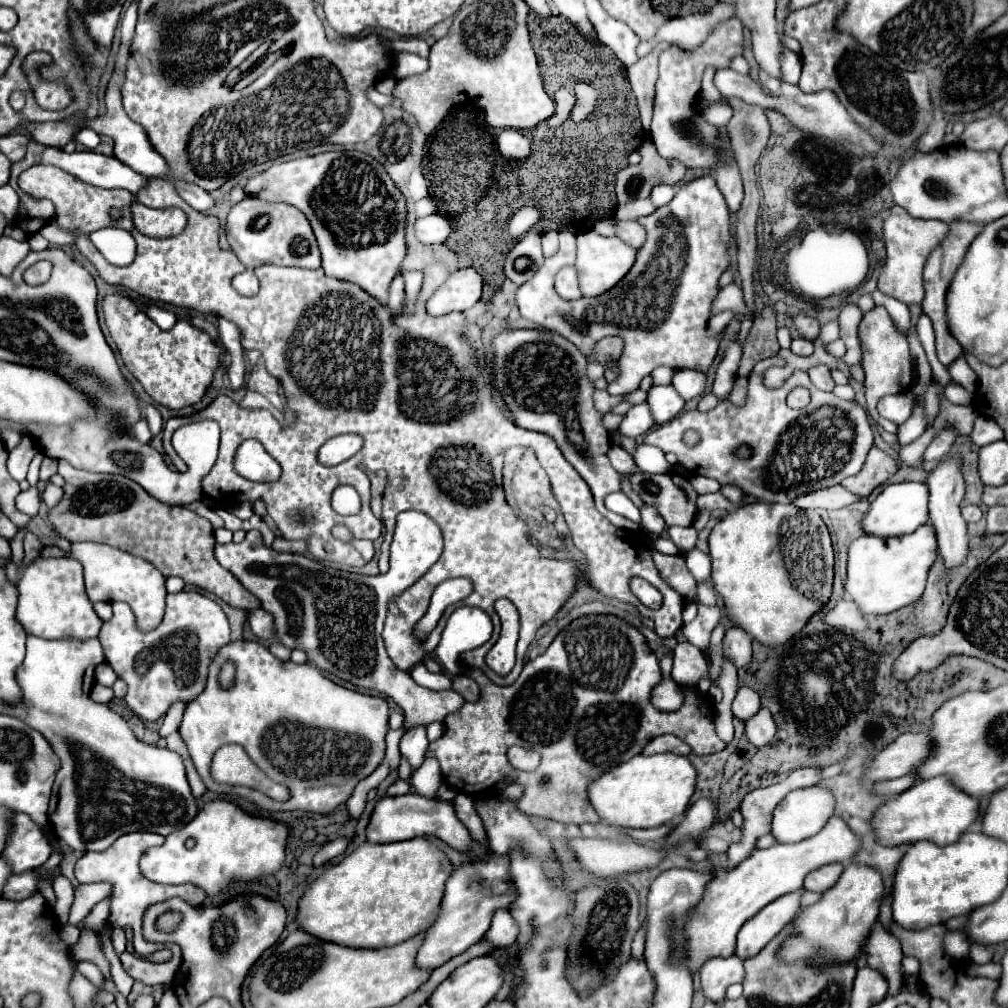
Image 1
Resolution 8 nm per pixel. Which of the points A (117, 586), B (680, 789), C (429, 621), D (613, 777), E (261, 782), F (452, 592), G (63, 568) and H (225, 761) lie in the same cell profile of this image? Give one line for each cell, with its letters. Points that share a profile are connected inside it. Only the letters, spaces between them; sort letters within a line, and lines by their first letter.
A
B D
C F
E H
G

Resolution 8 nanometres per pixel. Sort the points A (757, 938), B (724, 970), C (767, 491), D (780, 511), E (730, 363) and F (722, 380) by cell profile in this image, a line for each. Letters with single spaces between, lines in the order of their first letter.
A
B
C
D
E F

